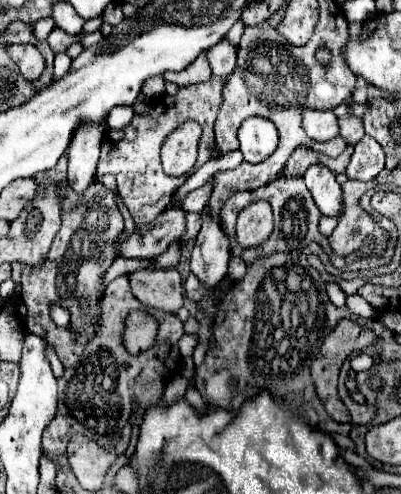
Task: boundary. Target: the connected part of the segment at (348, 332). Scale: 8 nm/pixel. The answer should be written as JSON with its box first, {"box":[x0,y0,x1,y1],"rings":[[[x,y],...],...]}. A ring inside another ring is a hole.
{"box":[312,320,374,422],"rings":[[[340,320],[338,326],[326,336],[320,352],[316,354],[316,358],[312,360],[312,382],[314,382],[314,388],[316,388],[316,394],[320,398],[320,402],[324,404],[326,412],[336,418],[338,422],[348,422],[348,410],[346,406],[340,402],[338,398],[338,390],[336,390],[336,382],[338,382],[338,372],[340,372],[340,366],[342,366],[342,360],[346,360],[352,352],[360,350],[360,348],[366,348],[366,346],[372,346],[374,344],[374,332],[366,330],[366,328],[360,328],[354,320]]]}

